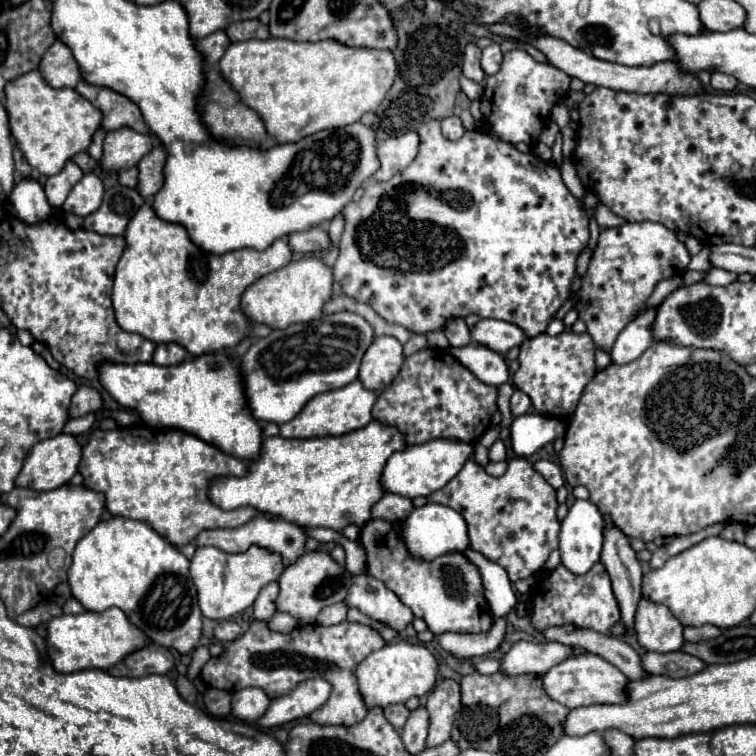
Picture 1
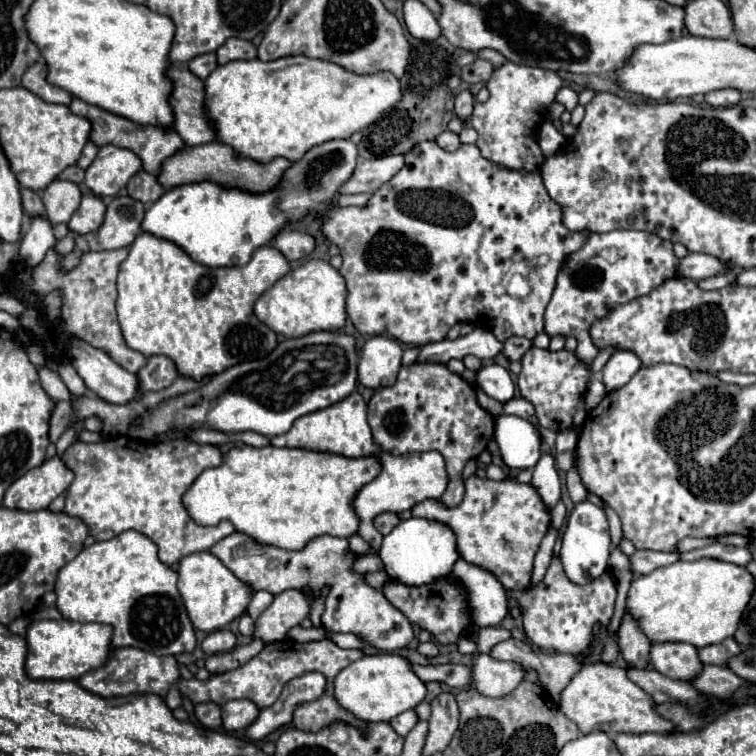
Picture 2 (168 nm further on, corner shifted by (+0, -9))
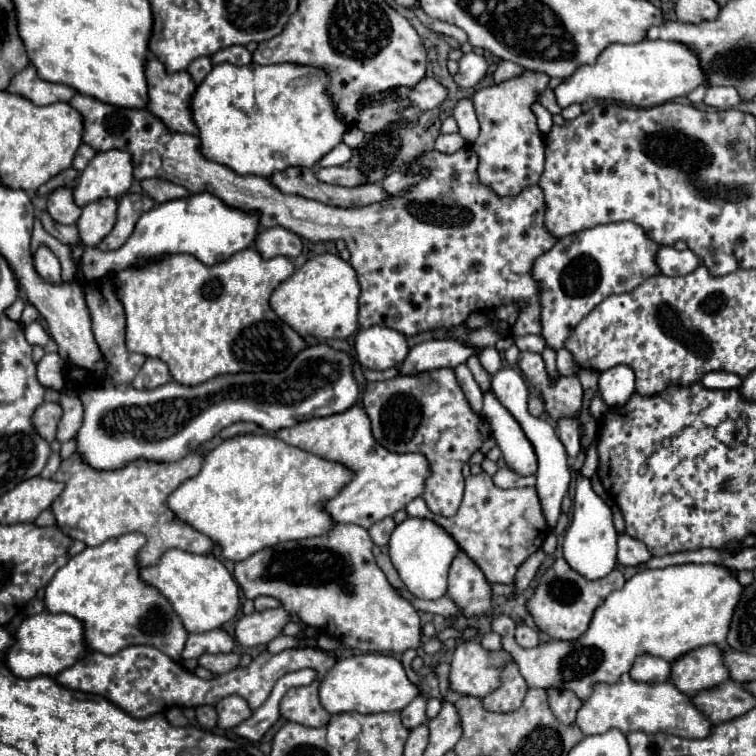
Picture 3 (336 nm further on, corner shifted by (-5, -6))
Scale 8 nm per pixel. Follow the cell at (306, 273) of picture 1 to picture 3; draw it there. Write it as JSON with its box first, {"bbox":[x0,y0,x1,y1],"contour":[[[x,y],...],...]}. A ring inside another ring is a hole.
{"bbox":[269,255,359,341],"contour":[[[317,255],[285,279],[271,295],[269,305],[275,315],[285,321],[301,337],[311,335],[319,341],[347,339],[355,333],[357,325],[357,297],[359,283],[353,267],[339,255]]]}

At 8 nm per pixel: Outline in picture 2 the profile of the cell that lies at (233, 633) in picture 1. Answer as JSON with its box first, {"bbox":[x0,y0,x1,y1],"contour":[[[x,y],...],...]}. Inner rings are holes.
{"bbox":[200,630,236,656],"contour":[[[216,630],[216,632],[210,632],[200,646],[210,656],[218,652],[228,652],[234,648],[234,644],[236,644],[236,636],[230,630]]]}

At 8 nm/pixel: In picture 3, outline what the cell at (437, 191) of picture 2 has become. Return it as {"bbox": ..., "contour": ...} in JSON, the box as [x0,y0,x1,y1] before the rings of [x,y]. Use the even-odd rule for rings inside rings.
{"bbox":[71,93,559,335],"contour":[[[77,93],[71,101],[83,119],[85,119],[85,133],[83,141],[91,145],[95,151],[107,151],[111,147],[123,149],[133,155],[133,169],[135,179],[149,179],[159,177],[171,183],[185,187],[189,193],[209,191],[217,195],[229,207],[237,207],[243,211],[259,211],[261,213],[261,227],[269,229],[281,225],[299,237],[309,241],[335,241],[343,239],[351,253],[351,267],[357,271],[357,281],[361,285],[359,295],[359,325],[373,327],[383,325],[395,329],[403,335],[419,335],[425,331],[437,329],[451,329],[461,323],[471,313],[489,313],[493,307],[501,307],[507,303],[517,303],[519,317],[511,327],[511,335],[529,335],[541,333],[541,291],[539,281],[533,279],[531,267],[535,259],[549,251],[559,239],[553,237],[543,223],[545,217],[545,199],[539,185],[525,187],[519,195],[513,197],[499,197],[491,187],[483,185],[477,175],[479,157],[473,147],[463,147],[457,153],[439,153],[439,151],[425,151],[417,157],[409,167],[407,173],[415,175],[423,169],[431,169],[425,179],[417,185],[409,187],[407,191],[389,197],[381,203],[365,205],[365,207],[331,207],[319,201],[303,199],[299,195],[285,195],[275,189],[269,179],[257,175],[239,175],[233,169],[215,163],[201,153],[201,141],[195,135],[173,133],[165,127],[161,119],[155,119],[147,109],[121,109],[107,103],[101,103],[93,97]],[[505,271],[517,275],[517,279],[507,279]]]}

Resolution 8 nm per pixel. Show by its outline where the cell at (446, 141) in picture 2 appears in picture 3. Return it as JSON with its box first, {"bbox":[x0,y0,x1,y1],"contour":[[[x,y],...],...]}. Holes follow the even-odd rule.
{"bbox":[435,133,465,153],"contour":[[[447,133],[447,135],[439,135],[435,141],[435,149],[441,153],[455,153],[461,147],[465,147],[465,139],[459,133]]]}

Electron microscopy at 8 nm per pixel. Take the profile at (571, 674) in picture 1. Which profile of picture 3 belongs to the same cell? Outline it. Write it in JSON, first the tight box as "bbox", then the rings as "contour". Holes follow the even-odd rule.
{"bbox":[575,673,711,739],"contour":[[[629,673],[621,675],[621,679],[613,685],[595,683],[589,699],[583,701],[577,711],[575,723],[583,731],[583,735],[599,735],[609,729],[619,729],[623,733],[629,731],[645,731],[645,733],[671,733],[687,739],[707,737],[711,731],[711,723],[703,713],[699,713],[689,697],[681,693],[671,681],[665,683],[639,683],[629,677]]]}

